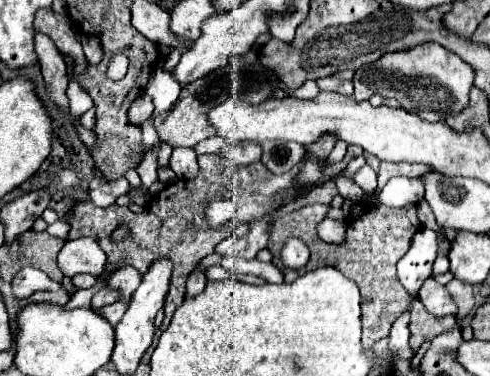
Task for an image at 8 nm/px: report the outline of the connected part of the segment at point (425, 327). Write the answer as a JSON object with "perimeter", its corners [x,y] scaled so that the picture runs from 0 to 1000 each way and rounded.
{"perimeter":[[[627,545],[627,551],[614,551],[606,561],[578,572],[557,598],[549,668],[557,673],[557,684],[569,684],[569,662],[578,657],[578,641],[586,641],[586,630],[610,630],[614,641],[627,641],[627,657],[635,662],[631,699],[614,715],[618,726],[676,705],[676,710],[688,710],[704,737],[712,737],[729,753],[729,763],[737,774],[737,827],[741,827],[737,859],[741,859],[741,923],[745,928],[753,928],[765,907],[790,896],[798,859],[822,827],[831,827],[831,816],[839,816],[835,875],[839,875],[837,918],[845,936],[843,944],[853,941],[867,907],[884,907],[892,891],[912,886],[929,870],[929,843],[900,843],[900,848],[880,843],[863,822],[859,801],[839,795],[839,785],[827,774],[827,763],[810,742],[806,705],[818,689],[818,678],[835,668],[839,636],[859,604],[855,582],[851,582],[847,545],[831,545],[818,556],[802,556],[802,551],[786,551],[786,545],[745,545],[745,566],[733,582],[708,593],[708,646],[692,652],[692,657],[651,641],[651,630],[643,625],[643,598],[651,588],[655,582],[643,582],[643,545]]]}

